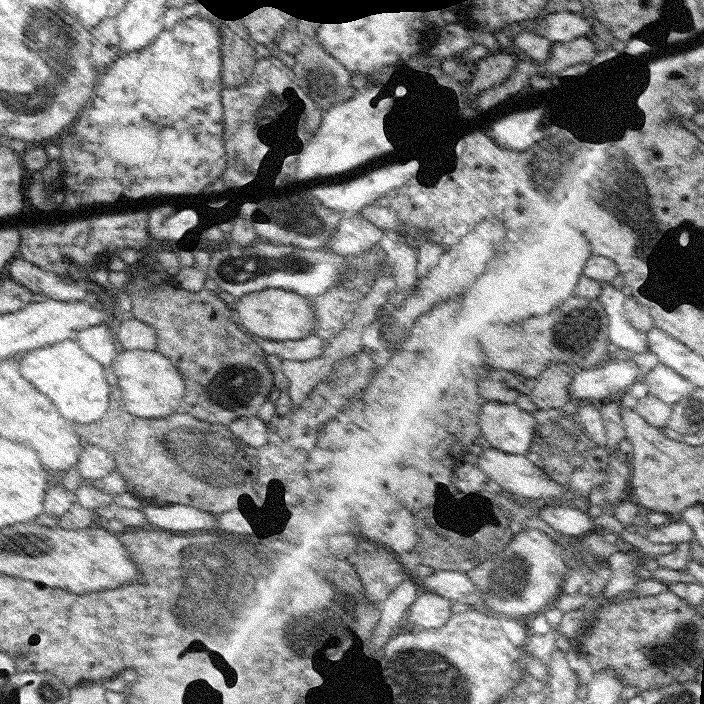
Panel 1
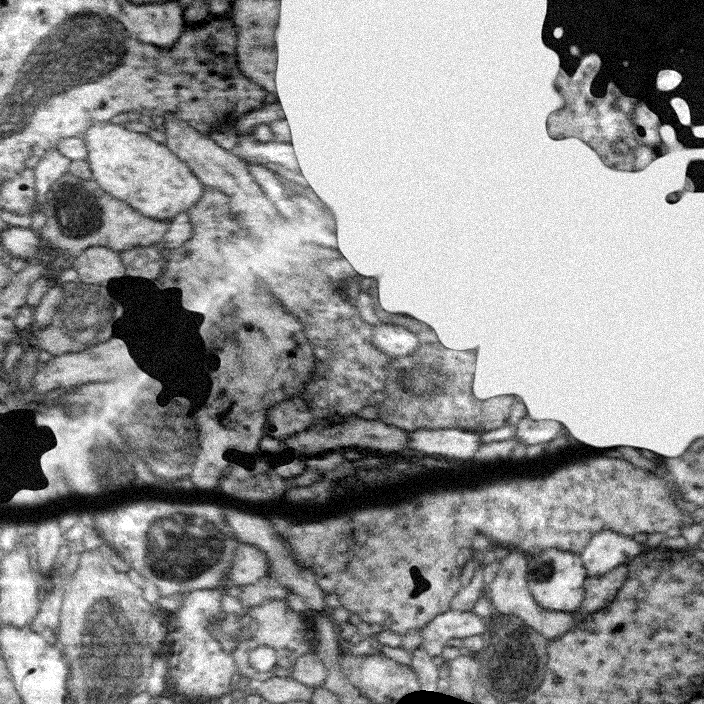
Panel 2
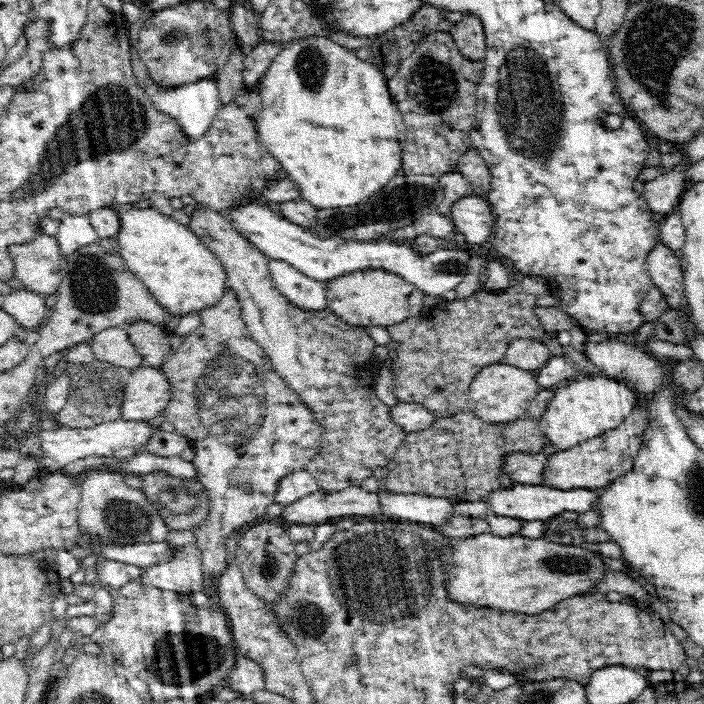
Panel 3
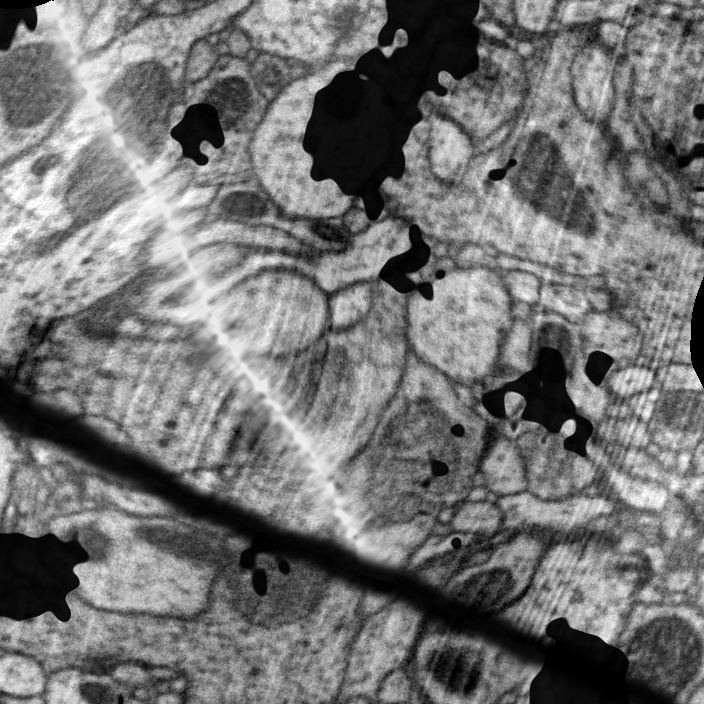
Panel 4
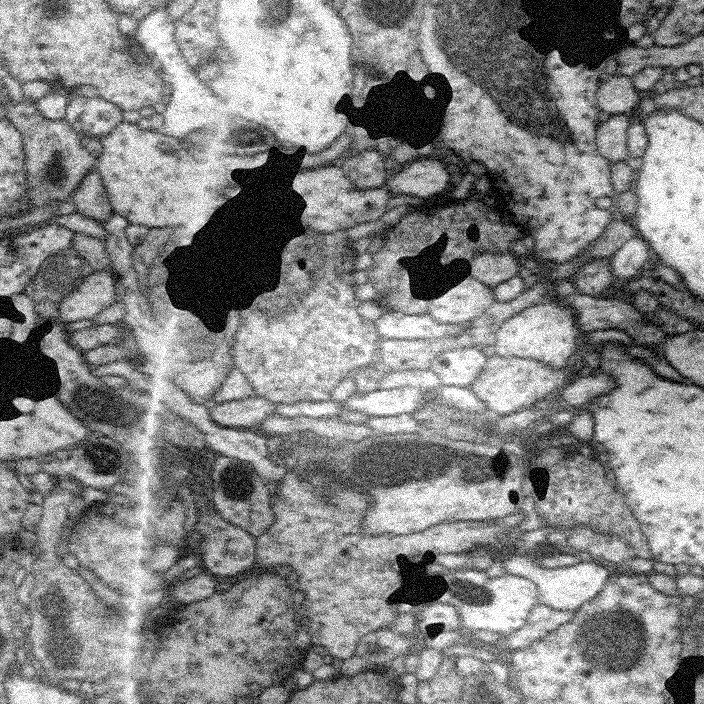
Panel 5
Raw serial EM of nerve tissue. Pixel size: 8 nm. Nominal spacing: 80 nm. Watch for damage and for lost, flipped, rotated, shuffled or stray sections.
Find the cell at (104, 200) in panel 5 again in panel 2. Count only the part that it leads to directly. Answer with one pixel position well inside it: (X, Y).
(144, 264)

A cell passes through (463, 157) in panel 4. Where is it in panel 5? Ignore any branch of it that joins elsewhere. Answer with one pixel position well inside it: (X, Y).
(191, 106)

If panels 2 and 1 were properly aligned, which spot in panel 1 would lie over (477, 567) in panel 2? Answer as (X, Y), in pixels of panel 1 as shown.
(128, 693)

